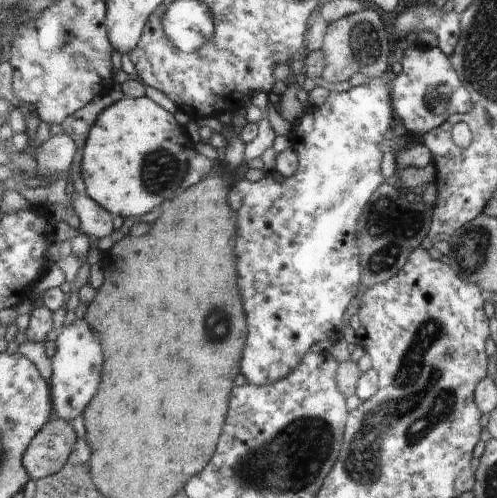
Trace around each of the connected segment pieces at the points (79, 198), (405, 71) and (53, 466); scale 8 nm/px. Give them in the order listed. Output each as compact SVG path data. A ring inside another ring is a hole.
M73 194L73 207L80 218L82 233L101 240L114 234L115 215L89 194Z
M417 44L415 48L403 50L404 57L393 73L394 112L407 128L408 136L421 139L433 128L444 124L452 114L467 113L472 110L473 100L469 90L462 84L458 74L438 47Z
M60 416L54 417L36 436L25 454L26 468L39 481L62 472L78 445L74 424Z

